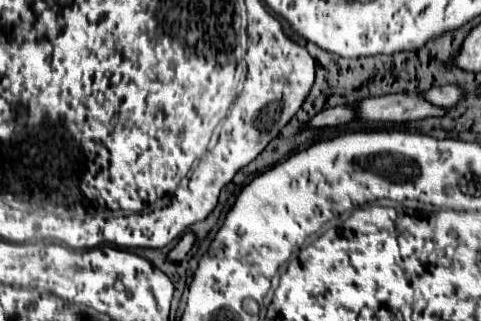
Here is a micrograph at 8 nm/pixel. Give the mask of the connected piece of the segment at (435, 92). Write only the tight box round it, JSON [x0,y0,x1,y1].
[422,84,462,108]

